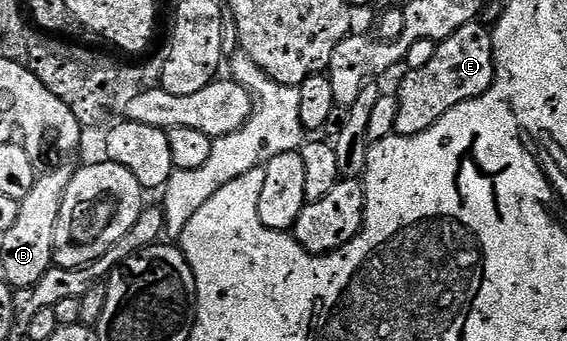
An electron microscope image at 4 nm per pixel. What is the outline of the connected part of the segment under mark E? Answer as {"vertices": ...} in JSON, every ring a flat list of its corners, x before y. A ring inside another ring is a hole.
{"vertices":[[476,19,465,23,465,27,461,27,453,35,449,35,445,40,436,44,433,59,429,59,429,63,425,63,425,67,407,69,404,72,403,82,400,83,399,90,397,90,399,102,397,103,395,133,398,136,421,135,421,131,433,127,433,123,437,123,437,119,441,119,441,115,445,115,445,111,457,107,457,103,465,103,470,97,476,97,489,91,489,87,495,82,492,30,488,26,486,29,481,22,482,20]]}

